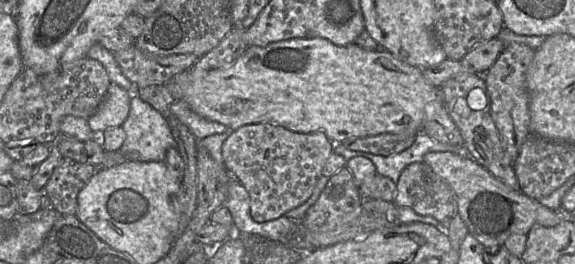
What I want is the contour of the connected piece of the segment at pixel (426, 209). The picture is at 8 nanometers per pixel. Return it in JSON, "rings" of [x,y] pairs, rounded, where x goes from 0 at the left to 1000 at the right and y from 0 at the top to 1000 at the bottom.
{"rings":[[[737,614],[717,617],[699,648],[683,769],[690,784],[715,788],[729,814],[750,818],[765,845],[781,841],[795,799],[791,735],[781,697]]]}

